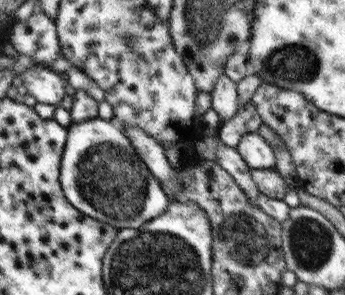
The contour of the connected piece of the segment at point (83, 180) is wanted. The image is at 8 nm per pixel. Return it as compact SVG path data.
M93 118L72 123L67 127L67 139L61 158L59 179L70 204L80 213L119 229L138 229L145 222L160 216L172 201L160 186L160 181L150 172L138 156L125 132L112 120Z

